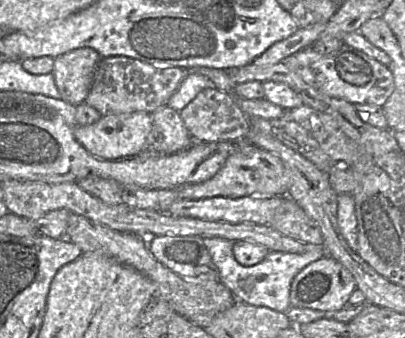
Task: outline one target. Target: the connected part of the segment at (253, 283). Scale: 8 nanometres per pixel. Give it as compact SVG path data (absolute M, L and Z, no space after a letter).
M205 237L203 241L218 270L220 281L231 290L237 300L279 312L287 312L291 307L290 290L294 277L309 264L327 256L323 246L301 254L269 251L260 263L243 266L233 255L235 241L222 237Z

